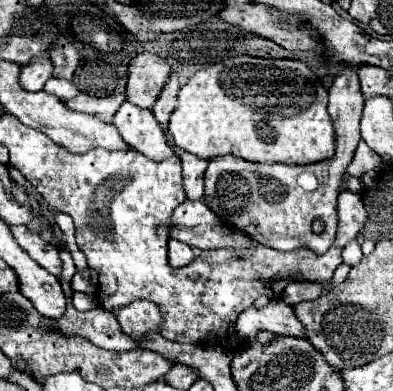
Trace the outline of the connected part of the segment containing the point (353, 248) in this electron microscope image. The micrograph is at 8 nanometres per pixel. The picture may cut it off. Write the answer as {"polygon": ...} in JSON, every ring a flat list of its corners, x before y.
{"polygon":[[352,240,352,242,342,250,342,262,344,262,346,266,356,266,358,260,362,260,360,240]]}

